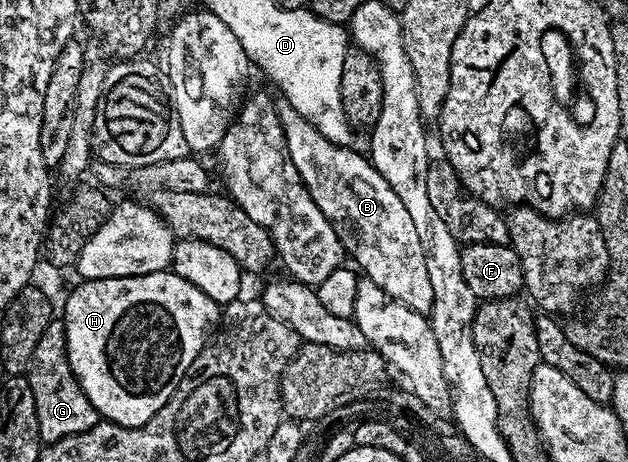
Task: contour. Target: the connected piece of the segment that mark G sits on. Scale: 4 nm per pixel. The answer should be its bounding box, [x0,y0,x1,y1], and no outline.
[27,318,101,445]

